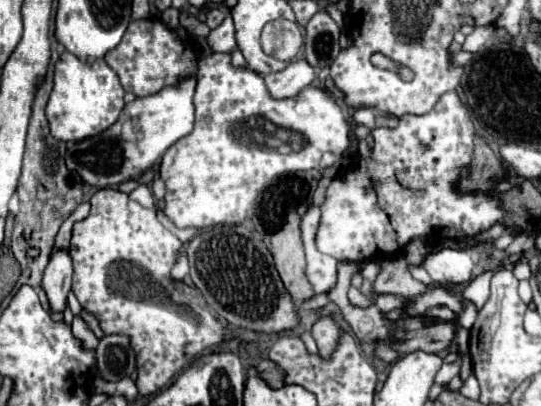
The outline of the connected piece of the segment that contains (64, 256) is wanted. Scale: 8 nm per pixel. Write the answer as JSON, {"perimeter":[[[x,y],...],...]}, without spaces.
{"perimeter":[[[53,251],[49,265],[43,275],[41,287],[47,293],[51,311],[65,311],[67,307],[67,295],[71,291],[71,275],[73,275],[73,263],[67,251]]]}

